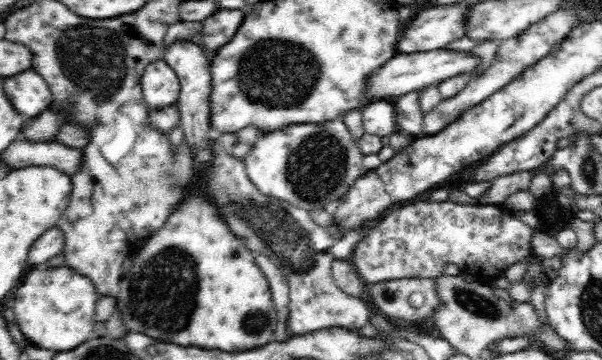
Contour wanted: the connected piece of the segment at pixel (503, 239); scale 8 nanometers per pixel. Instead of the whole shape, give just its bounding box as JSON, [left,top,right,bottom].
[351,192,575,293]

